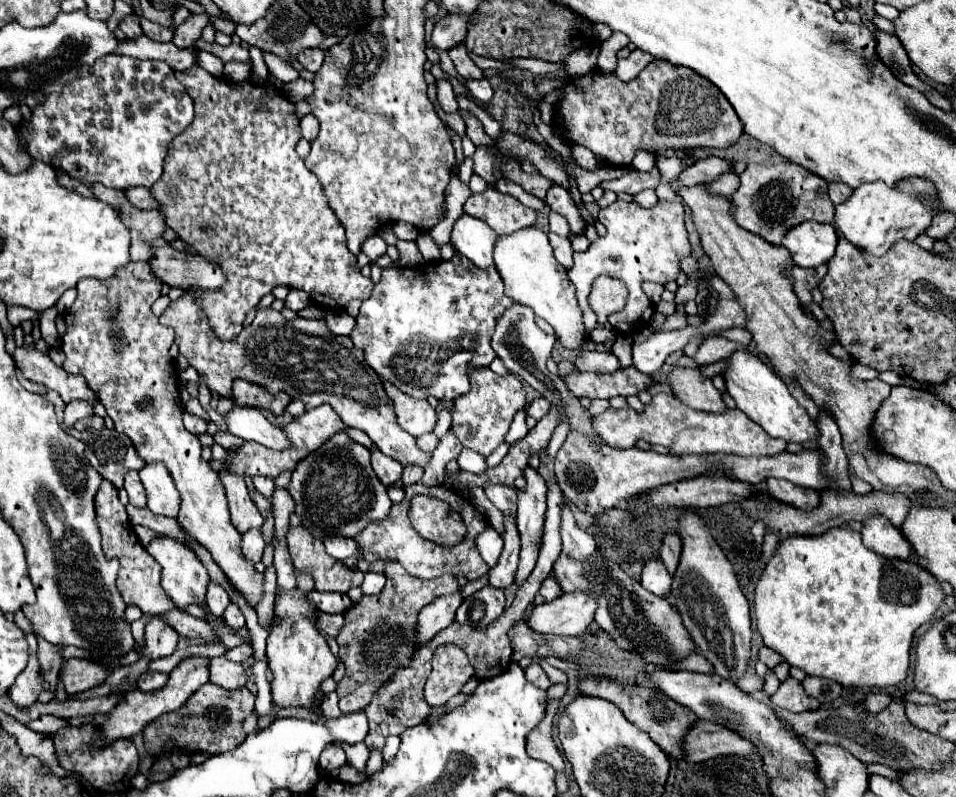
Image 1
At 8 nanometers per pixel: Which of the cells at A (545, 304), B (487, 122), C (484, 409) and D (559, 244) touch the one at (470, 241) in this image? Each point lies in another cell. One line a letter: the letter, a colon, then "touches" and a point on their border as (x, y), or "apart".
A: touches (492, 250)
B: apart
C: apart
D: apart

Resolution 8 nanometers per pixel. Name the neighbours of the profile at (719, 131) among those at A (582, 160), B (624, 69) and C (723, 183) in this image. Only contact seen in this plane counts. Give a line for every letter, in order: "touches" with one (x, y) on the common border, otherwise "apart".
A: touches (587, 148)
B: touches (633, 77)
C: apart

